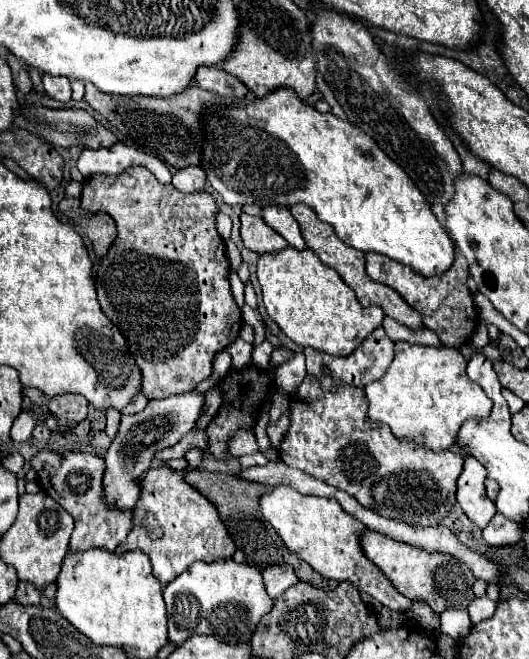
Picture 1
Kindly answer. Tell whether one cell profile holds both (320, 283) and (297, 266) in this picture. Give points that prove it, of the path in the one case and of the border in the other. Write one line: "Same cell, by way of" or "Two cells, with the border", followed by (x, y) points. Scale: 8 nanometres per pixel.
Same cell, by way of (306, 276)

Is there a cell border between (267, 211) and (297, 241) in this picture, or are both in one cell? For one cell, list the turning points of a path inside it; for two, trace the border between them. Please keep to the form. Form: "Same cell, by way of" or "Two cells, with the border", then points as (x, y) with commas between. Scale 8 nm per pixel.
Same cell, by way of (282, 226)

